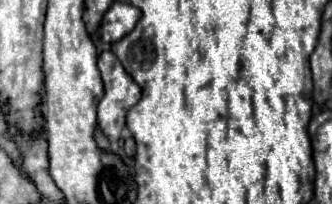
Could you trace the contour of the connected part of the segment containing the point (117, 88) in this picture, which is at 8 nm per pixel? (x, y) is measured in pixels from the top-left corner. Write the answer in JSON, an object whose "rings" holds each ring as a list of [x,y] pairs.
{"rings":[[[103,51],[99,55],[97,67],[105,85],[105,93],[97,105],[97,123],[115,143],[123,133],[127,111],[141,99],[141,87],[111,51]]]}

